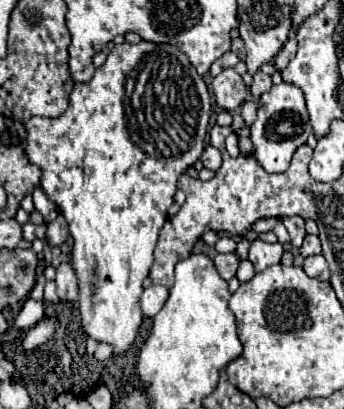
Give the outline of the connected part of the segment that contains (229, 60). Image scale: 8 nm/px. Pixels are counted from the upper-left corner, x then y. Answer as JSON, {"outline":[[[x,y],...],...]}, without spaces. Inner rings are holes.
{"outline":[[[227,51],[223,57],[219,57],[213,65],[211,65],[211,69],[209,69],[209,73],[211,73],[211,77],[217,77],[225,67],[235,67],[239,63],[239,59],[237,59],[237,55],[235,53],[231,53],[231,51]]]}

